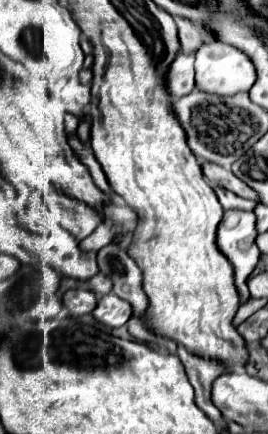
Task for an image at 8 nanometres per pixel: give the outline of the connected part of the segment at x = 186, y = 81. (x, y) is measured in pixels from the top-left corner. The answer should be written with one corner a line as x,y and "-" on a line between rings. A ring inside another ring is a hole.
178,52
166,72
166,90
170,98
186,96
194,90
194,56

